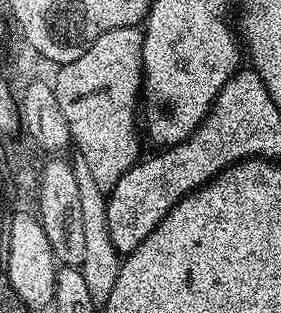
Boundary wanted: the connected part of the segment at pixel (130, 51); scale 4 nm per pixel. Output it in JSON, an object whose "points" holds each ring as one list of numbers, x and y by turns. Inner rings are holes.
{"points":[[139,26,135,27,119,27,118,29,110,29,106,33,102,33,102,37,98,37,98,41,94,41,82,53,82,57,78,57,74,61,63,64,59,68,60,71,54,80,54,88,58,99,59,108,62,109,62,114,69,126,71,135,71,146,76,147,76,151,80,154,80,159,84,162,84,167,88,170,88,175,92,178,92,183,101,193,111,191,112,187,118,181,118,177,122,177,122,173,129,171,136,162,141,158,140,139,142,143,142,135,138,130,138,100,142,95,142,84,144,81,144,66,142,65,142,41,144,40,143,30]]}

